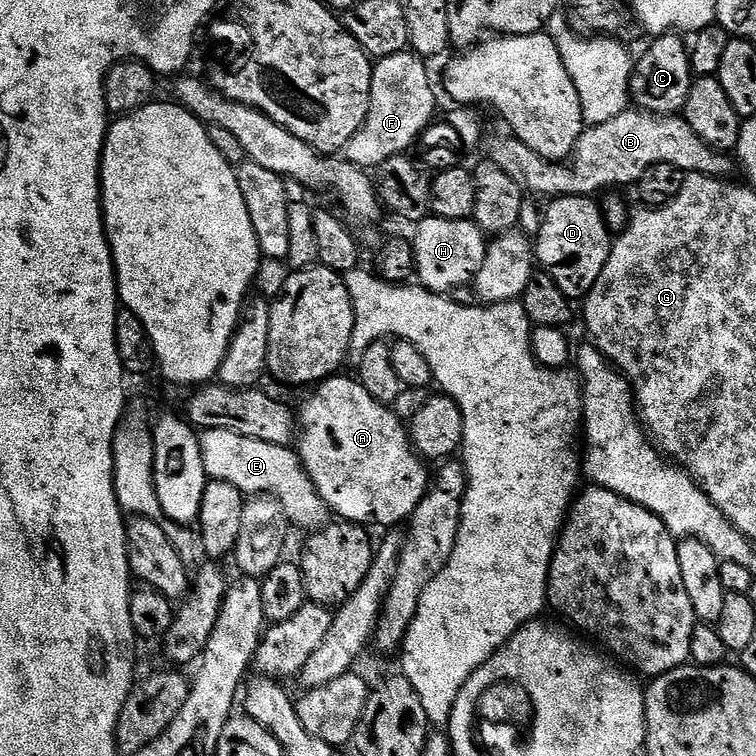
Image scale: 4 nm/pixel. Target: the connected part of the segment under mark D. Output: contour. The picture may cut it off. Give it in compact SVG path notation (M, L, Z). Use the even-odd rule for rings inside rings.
M558 196L544 212L544 221L536 232L534 260L539 271L552 280L569 298L583 298L598 282L610 247L609 225L605 213L591 196Z

